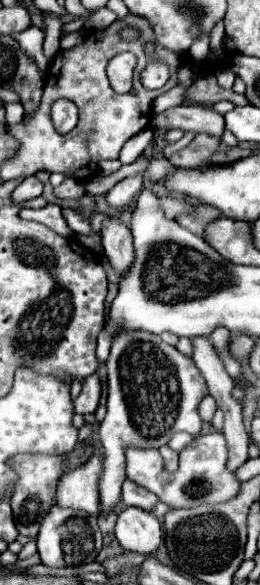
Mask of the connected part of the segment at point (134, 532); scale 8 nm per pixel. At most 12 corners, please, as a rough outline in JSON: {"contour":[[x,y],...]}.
{"contour":[[140,507],[118,515],[116,539],[126,551],[152,555],[160,521]]}

